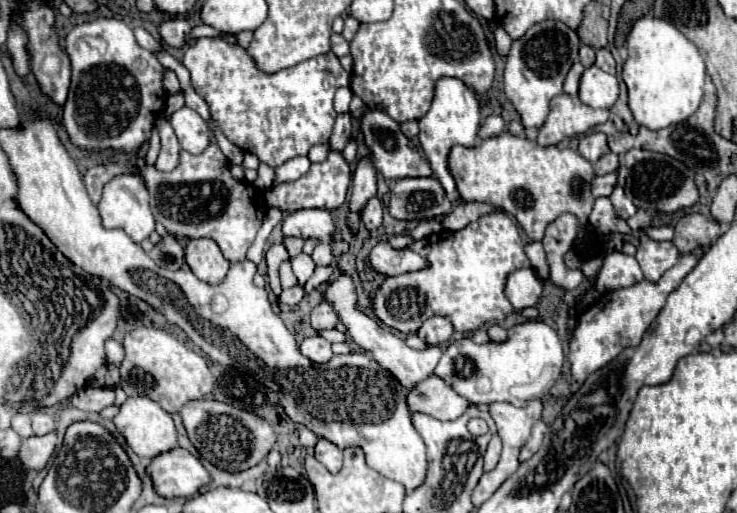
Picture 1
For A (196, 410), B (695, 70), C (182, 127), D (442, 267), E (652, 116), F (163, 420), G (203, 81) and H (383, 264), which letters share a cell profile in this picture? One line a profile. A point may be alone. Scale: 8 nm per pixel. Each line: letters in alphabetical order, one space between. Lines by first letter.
A
B E
C
D
F
G
H

